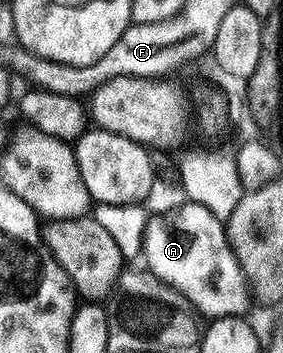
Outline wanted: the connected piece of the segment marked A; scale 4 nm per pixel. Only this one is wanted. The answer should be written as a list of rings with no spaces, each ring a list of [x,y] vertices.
[[[183,203],[165,217],[154,216],[147,222],[142,257],[156,277],[171,285],[185,302],[201,309],[208,319],[244,315],[250,301],[250,286],[244,278],[232,244],[228,242],[226,225],[206,207]]]

